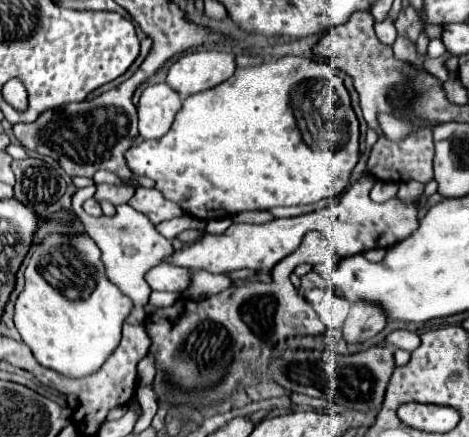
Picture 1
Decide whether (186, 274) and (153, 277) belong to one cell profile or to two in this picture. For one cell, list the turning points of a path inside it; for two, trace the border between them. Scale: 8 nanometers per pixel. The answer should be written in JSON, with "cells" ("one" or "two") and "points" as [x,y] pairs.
{"cells":"one","points":[[170,275]]}

